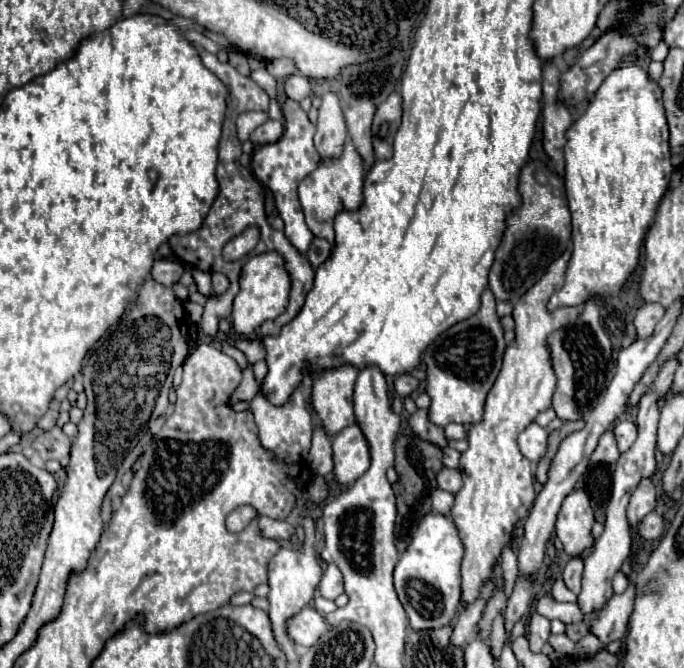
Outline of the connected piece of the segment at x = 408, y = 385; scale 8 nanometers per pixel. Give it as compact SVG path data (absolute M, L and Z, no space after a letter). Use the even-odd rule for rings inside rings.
M410 374L394 378L394 388L396 388L396 392L400 396L410 396L418 386L420 386L420 380L414 378L414 376L410 376Z

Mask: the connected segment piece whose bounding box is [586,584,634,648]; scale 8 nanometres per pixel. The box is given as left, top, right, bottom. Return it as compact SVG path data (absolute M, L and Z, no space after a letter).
M630 584L624 594L614 594L608 604L592 616L586 616L586 624L592 634L602 642L602 648L608 648L610 642L622 640L626 634L628 618L634 606L634 586Z

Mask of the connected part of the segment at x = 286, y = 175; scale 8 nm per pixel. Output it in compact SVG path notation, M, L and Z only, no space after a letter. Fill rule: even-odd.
M286 100L282 106L284 112L284 134L278 142L274 144L264 144L262 148L256 148L252 154L252 170L256 174L258 180L268 180L268 188L274 194L276 200L276 208L280 212L280 218L284 220L284 234L286 238L292 242L292 246L298 252L306 252L310 242L312 242L312 232L308 230L306 222L304 222L304 214L302 214L302 206L298 200L298 182L304 180L320 162L320 154L314 148L314 132L316 126L308 120L306 112L300 108L298 102L294 100Z

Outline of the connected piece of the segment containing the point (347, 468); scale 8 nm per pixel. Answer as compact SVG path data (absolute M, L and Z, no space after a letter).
M356 424L348 426L336 438L332 438L332 454L332 474L338 486L352 486L352 482L356 482L356 478L360 478L360 474L364 474L370 466L368 444Z

